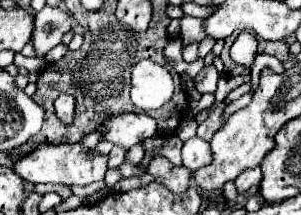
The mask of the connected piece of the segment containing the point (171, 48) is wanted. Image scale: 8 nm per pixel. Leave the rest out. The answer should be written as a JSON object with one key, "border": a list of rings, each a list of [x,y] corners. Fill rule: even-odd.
{"border":[[[170,39],[166,43],[166,47],[164,47],[164,55],[170,57],[170,59],[180,61],[182,59],[182,43],[180,43],[180,39]]]}

